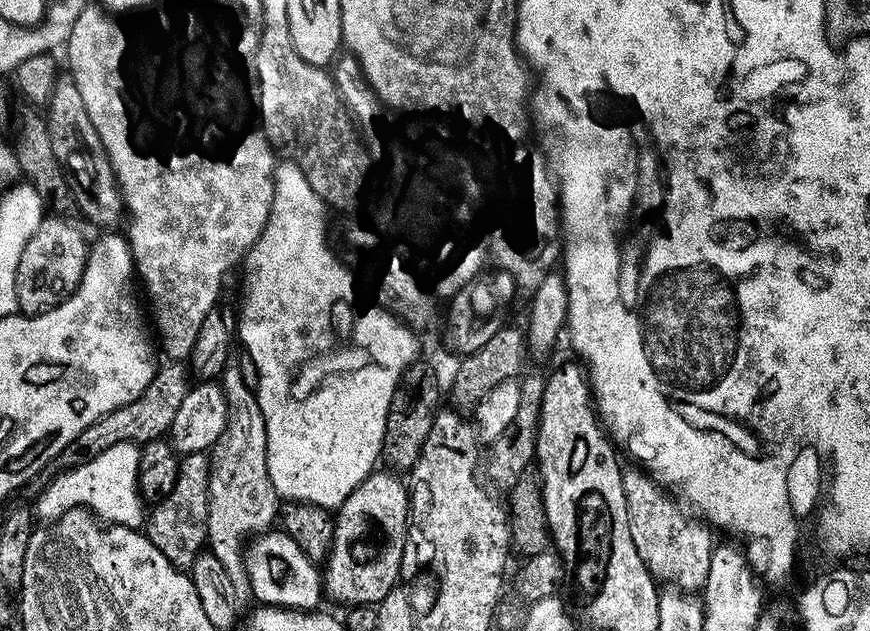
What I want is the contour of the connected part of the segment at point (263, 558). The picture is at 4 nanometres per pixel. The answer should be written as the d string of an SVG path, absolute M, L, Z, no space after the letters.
M267 530L261 532L247 541L244 549L244 569L252 587L251 595L257 596L259 603L271 608L295 608L297 610L312 610L322 597L322 572L313 564L302 550L298 550L298 542L290 538L283 530Z

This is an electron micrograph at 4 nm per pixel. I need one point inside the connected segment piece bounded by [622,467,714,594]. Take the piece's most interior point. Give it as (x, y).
(676, 549)

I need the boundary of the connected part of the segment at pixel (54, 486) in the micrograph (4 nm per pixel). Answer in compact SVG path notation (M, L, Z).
M130 441L118 442L84 465L62 471L49 480L35 501L35 515L39 519L41 516L41 521L51 522L71 508L86 508L101 522L139 529L146 520L146 504L138 486L139 473L139 447Z

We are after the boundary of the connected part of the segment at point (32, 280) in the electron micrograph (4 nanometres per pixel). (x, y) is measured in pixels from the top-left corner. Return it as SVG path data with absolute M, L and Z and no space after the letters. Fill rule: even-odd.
M48 214L34 230L26 250L22 250L22 262L18 262L16 275L16 307L23 315L37 316L49 312L72 296L80 284L84 267L88 261L89 241L84 241L80 228L63 215Z

